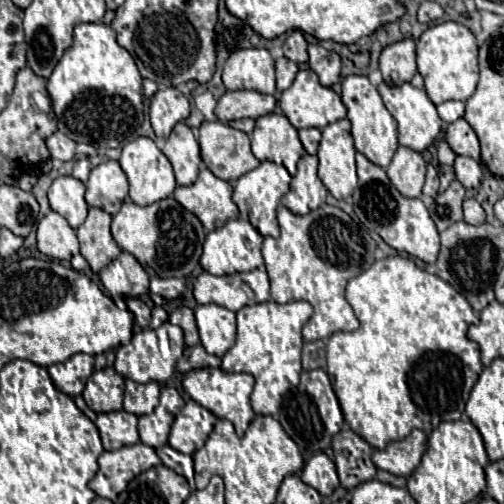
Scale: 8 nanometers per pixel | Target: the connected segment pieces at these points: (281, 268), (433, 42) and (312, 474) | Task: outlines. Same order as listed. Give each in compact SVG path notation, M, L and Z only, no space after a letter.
M324 203L308 215L294 215L286 207L278 207L280 237L266 237L262 245L262 255L266 271L270 277L270 293L276 303L304 299L314 307L312 317L302 329L306 341L326 339L336 331L354 331L360 323L354 309L344 297L346 283L368 269L374 263L376 243L366 233L362 235L362 225L352 221L348 213L338 207Z
M444 21L428 27L416 41L418 71L424 77L424 87L434 105L450 99L466 101L478 85L478 43L474 33L454 21Z
M318 453L304 465L300 479L306 485L314 487L320 495L330 495L334 491L334 487L338 485L336 465L328 459L328 455Z

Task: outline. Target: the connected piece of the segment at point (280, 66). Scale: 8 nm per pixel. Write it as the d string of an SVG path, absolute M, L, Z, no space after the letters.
M286 57L276 59L276 89L280 93L286 91L292 85L296 73L298 73L298 65L294 61L288 61Z

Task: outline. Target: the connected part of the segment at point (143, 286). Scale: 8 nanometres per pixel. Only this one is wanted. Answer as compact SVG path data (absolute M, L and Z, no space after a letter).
M122 251L118 259L100 271L100 281L120 309L126 309L126 299L140 297L150 291L148 273L128 251Z

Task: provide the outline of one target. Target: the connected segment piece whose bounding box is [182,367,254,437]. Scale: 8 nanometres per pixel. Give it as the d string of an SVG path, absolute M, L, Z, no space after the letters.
M216 367L216 369L194 369L194 371L188 371L184 375L182 387L198 405L202 405L204 409L208 409L210 413L214 413L220 419L226 417L228 421L232 421L238 437L244 435L246 427L254 419L254 411L250 407L250 393L254 389L254 377L248 373L226 373L220 367Z

